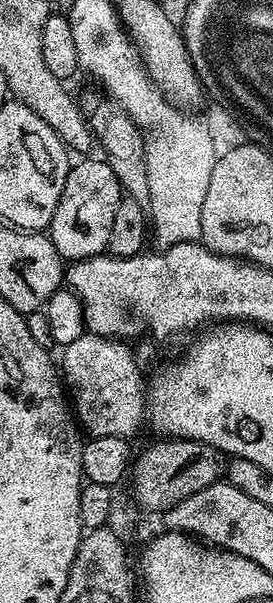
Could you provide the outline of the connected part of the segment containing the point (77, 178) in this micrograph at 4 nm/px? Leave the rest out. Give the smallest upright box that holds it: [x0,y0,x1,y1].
[48,157,124,261]

